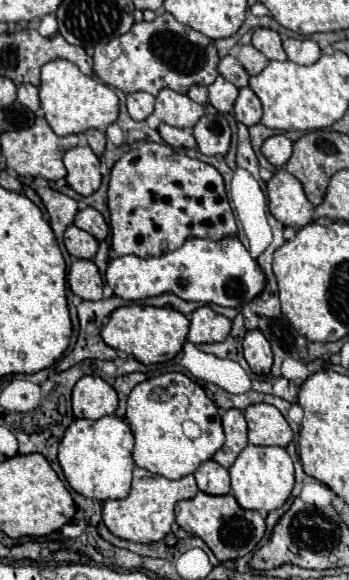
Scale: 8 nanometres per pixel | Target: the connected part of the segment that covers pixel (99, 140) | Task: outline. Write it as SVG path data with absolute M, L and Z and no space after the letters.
M86 130L84 136L86 136L88 146L92 148L92 152L94 152L96 156L102 156L104 146L106 146L106 134L100 132L100 130Z

